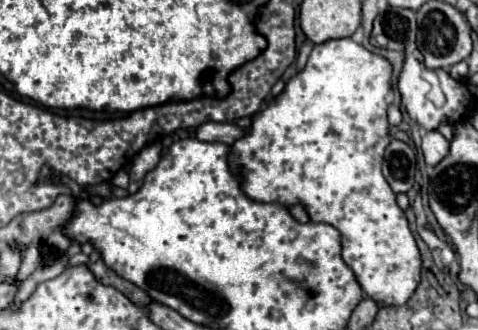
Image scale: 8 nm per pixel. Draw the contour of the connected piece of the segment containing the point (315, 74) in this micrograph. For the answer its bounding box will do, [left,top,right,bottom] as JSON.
[228,39,422,307]

